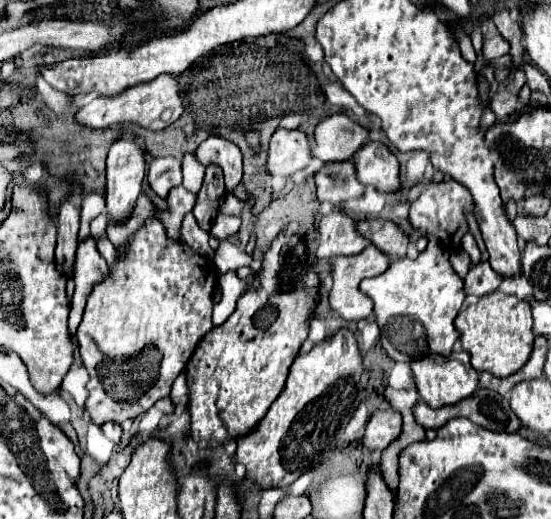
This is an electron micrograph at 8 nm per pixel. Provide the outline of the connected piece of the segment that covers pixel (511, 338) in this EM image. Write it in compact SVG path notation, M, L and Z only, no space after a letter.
M503 291L485 295L477 303L463 309L455 319L455 327L461 331L463 349L471 353L471 365L479 373L489 371L497 377L509 377L529 361L533 351L535 335L531 331L531 305L515 295L505 295Z

